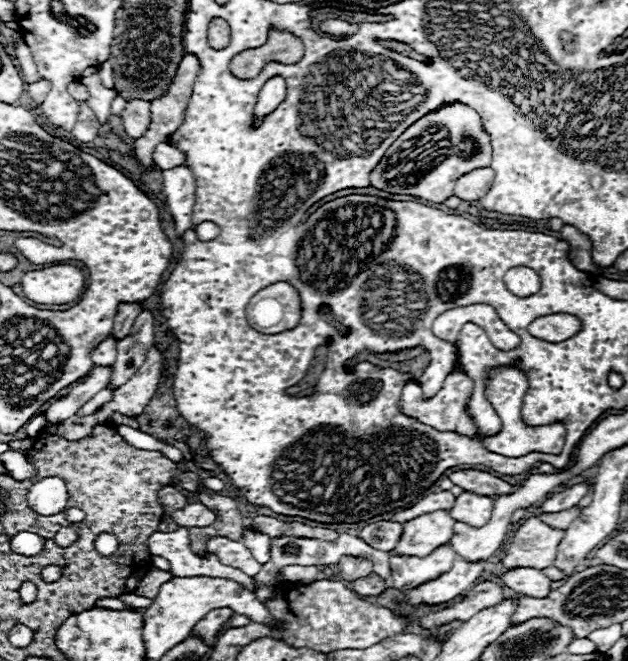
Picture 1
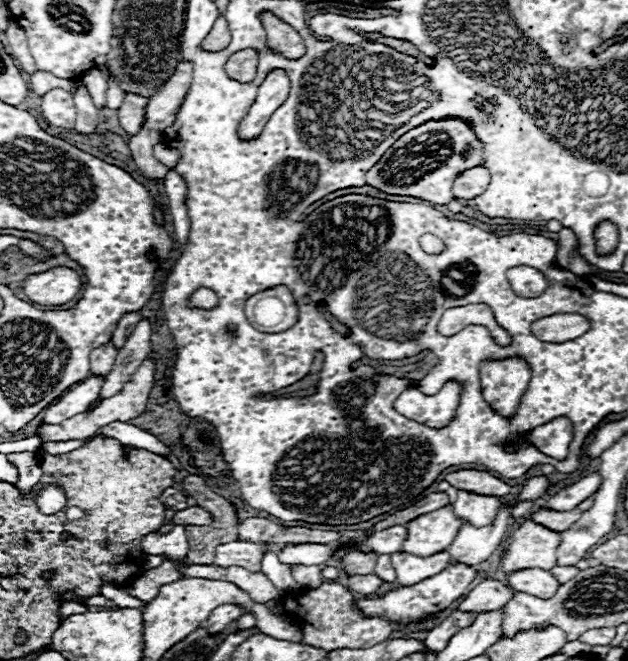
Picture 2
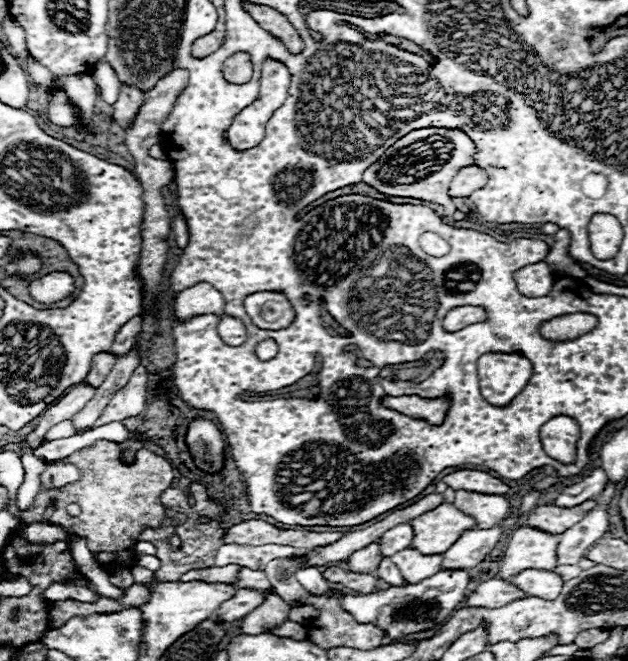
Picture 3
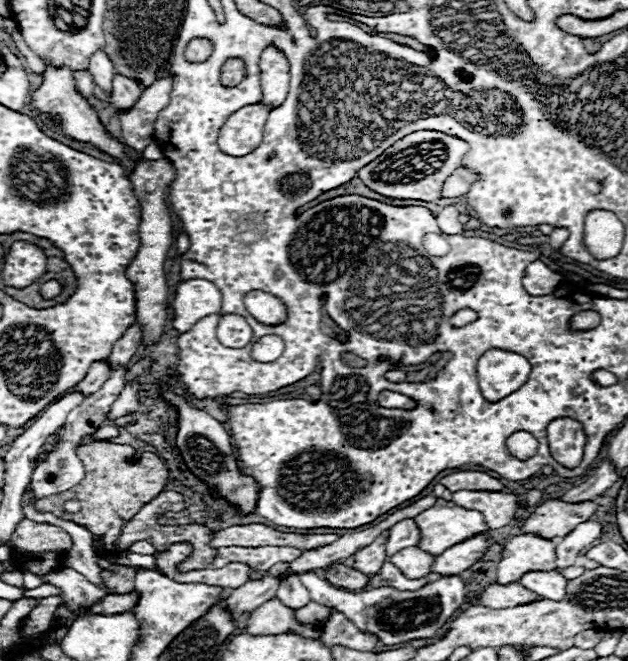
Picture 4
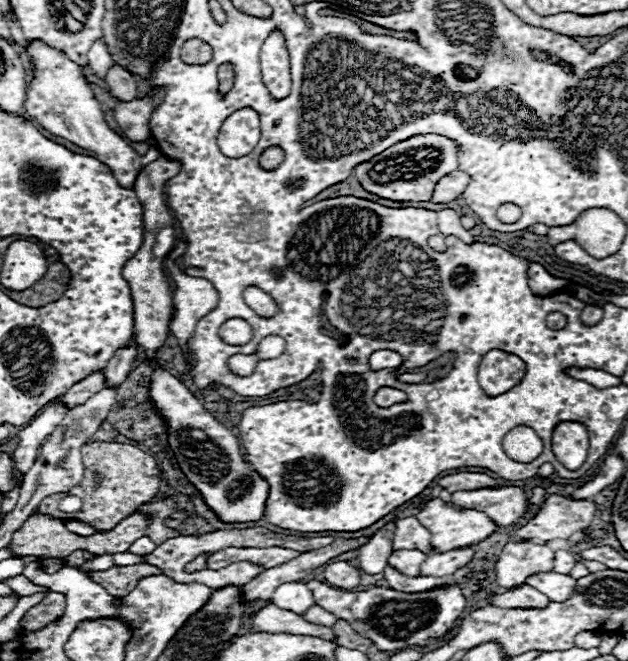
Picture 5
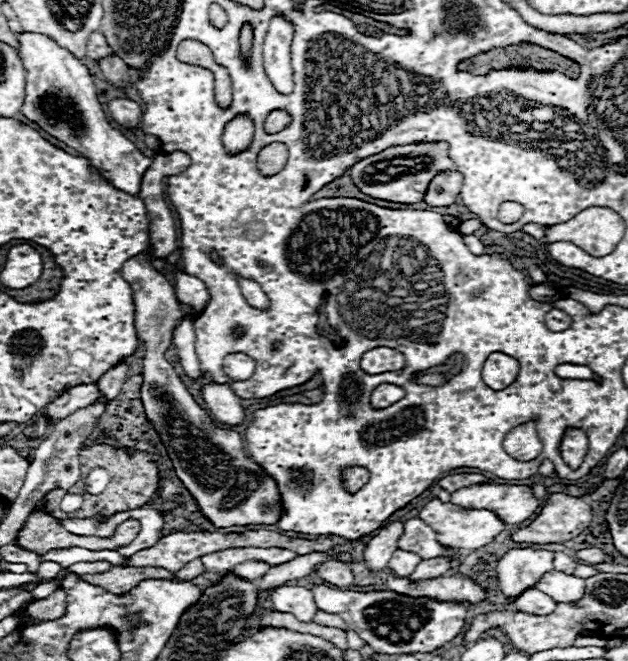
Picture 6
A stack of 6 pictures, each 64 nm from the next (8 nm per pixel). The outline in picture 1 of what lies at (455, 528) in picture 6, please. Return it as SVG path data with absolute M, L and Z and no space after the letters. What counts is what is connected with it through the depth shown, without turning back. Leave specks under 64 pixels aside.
M436 510L422 514L404 524L404 534L400 544L396 544L392 554L404 556L428 556L442 544L448 544L454 534L454 518L448 510Z

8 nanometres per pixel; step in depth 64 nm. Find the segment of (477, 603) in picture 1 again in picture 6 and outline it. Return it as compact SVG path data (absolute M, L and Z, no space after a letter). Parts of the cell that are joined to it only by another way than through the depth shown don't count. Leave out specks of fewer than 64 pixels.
M538 588L526 590L522 596L518 596L510 604L512 604L512 608L516 608L520 612L528 612L528 614L536 614L536 616L546 616L546 614L554 612L554 608L556 608L556 602L548 594L540 592Z

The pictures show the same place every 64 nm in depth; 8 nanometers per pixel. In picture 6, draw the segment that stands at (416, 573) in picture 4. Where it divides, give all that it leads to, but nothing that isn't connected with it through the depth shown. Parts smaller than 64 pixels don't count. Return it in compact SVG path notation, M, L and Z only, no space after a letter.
M396 550L394 556L388 562L388 568L396 574L396 576L408 576L410 570L416 568L416 564L420 562L420 556L414 552L406 552L406 550Z

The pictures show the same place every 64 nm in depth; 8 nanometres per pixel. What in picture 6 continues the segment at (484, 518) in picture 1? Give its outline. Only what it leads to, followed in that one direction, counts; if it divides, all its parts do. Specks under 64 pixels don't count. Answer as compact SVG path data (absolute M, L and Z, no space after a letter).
M490 482L460 488L452 492L450 502L462 508L490 508L506 524L520 524L528 520L542 504L530 486L506 486Z

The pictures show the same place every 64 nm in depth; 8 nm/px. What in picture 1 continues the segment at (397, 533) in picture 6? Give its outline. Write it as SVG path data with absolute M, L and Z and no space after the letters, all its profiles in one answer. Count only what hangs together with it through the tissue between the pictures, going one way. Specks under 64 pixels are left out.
M342 556L340 562L338 562L338 570L340 570L340 576L344 580L356 580L358 576L368 576L372 574L372 568L374 564L366 558L356 558L356 556Z

